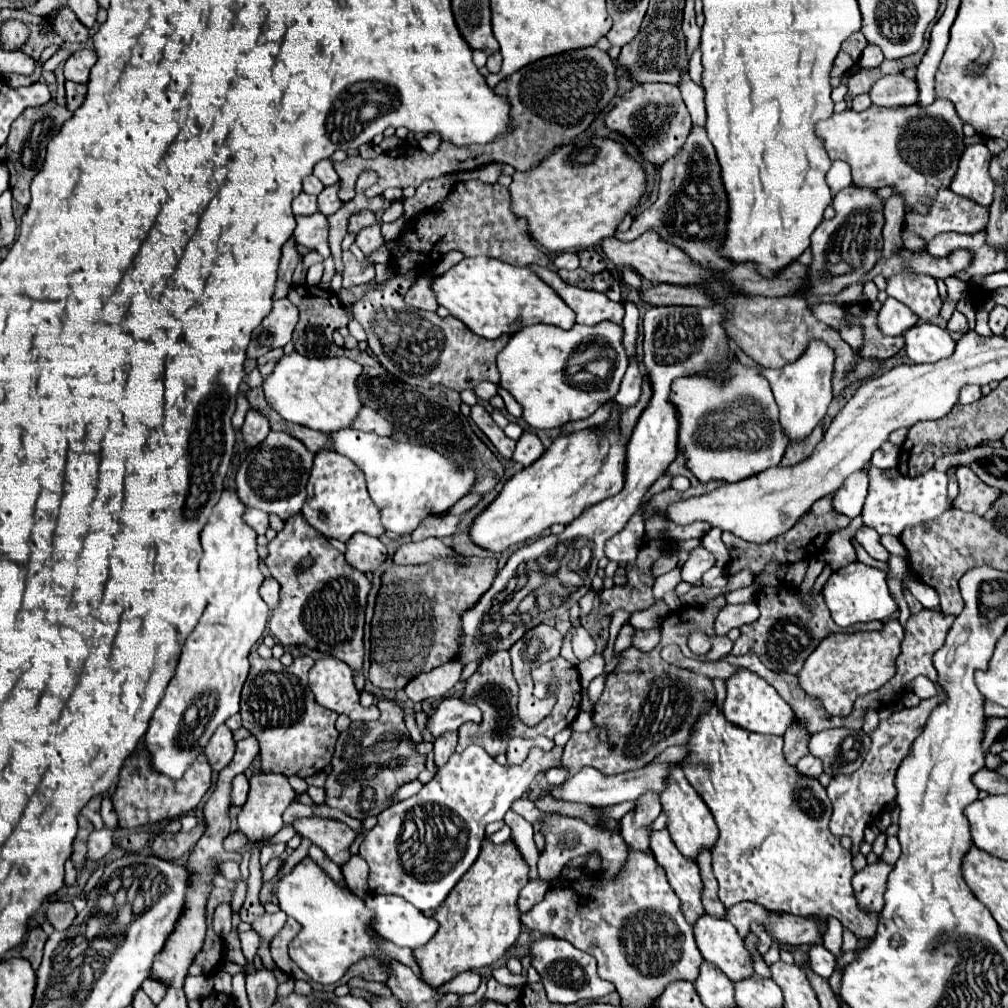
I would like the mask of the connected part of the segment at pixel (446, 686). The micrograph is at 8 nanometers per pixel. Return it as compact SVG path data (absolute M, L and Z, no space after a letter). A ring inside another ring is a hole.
M459 661L439 665L431 669L429 673L421 673L419 677L411 679L405 685L405 693L415 703L431 699L431 697L443 697L459 681L461 669L463 665Z

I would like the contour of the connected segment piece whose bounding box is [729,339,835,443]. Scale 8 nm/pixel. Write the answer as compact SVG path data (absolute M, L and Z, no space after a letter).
M729 339L729 353L736 354L743 365L759 367L757 371L769 381L771 391L775 395L775 401L779 405L779 423L789 439L789 443L801 443L811 431L819 425L819 421L825 417L825 411L833 399L831 393L831 373L833 373L833 351L823 341L811 341L803 357L799 357L795 363L785 365L783 369L767 369L759 363L755 363L751 357L747 357L743 351Z

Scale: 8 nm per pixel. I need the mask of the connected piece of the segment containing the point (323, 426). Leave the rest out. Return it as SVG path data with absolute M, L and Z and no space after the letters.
M293 351L283 355L273 373L263 379L265 401L289 423L323 433L337 431L337 427L349 427L361 407L355 387L359 371L359 363L351 359L311 359Z

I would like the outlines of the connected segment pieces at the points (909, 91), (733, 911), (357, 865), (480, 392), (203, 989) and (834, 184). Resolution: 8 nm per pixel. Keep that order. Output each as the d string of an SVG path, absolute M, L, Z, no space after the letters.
M901 73L881 77L869 91L871 101L881 107L891 105L913 105L917 103L915 79L907 79Z
M743 901L743 903L737 903L733 907L727 907L725 915L735 925L737 933L741 937L745 937L749 933L751 923L753 921L755 923L767 923L771 911L767 911L763 905L757 905L757 903L751 903L751 901Z
M353 855L341 869L343 869L343 877L345 877L347 887L351 889L351 893L355 893L359 899L365 899L369 895L369 887L367 887L369 867L367 867L367 861L361 855Z
M481 381L481 383L475 387L475 393L477 393L477 397L481 397L483 401L489 401L489 399L497 393L497 385L491 383L491 381Z
M201 975L201 977L187 977L183 983L185 997L191 999L203 999L213 991L213 977L211 975Z
M833 161L829 173L827 173L827 185L831 187L831 193L839 193L841 189L851 185L851 167L845 161Z

